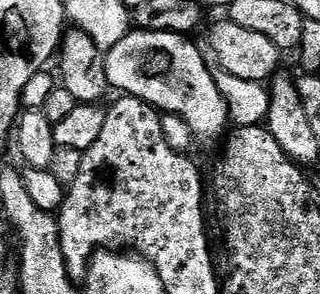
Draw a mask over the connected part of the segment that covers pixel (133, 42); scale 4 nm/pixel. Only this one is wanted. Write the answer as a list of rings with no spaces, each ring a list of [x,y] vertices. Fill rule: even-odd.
[[[133,28],[107,51],[107,80],[114,91],[143,100],[162,115],[182,118],[198,139],[220,139],[226,133],[225,125],[231,122],[228,104],[217,87],[210,64],[205,63],[200,48],[189,41],[193,40],[184,34]]]

